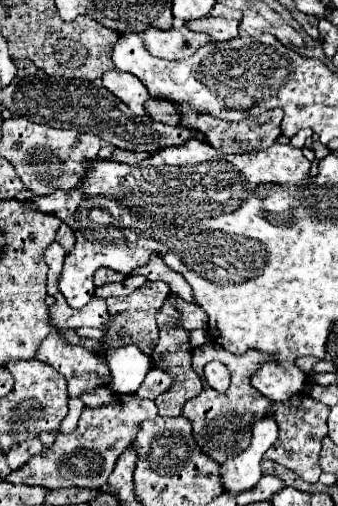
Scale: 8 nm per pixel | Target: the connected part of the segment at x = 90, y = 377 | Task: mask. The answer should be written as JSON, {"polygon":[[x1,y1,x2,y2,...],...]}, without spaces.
{"polygon":[[52,331,52,335,48,335,48,339,44,339,44,343,40,343,40,351,36,351,36,359,40,359,42,363,48,363,52,369,56,369,58,373,62,373,62,375,66,377,66,381,68,381,68,397,72,399,72,405,68,405,70,411,68,411,66,419,62,421,60,431,62,431,62,433,72,433,74,427,76,427,76,423,78,423,80,411,86,407,86,405,80,401,80,393,92,391,92,389,96,389,96,387,106,387,106,385,110,383,110,371,108,371,104,359,100,359,98,355,86,351,86,349,80,347,80,345,70,347,70,345,60,337,58,331]]}

